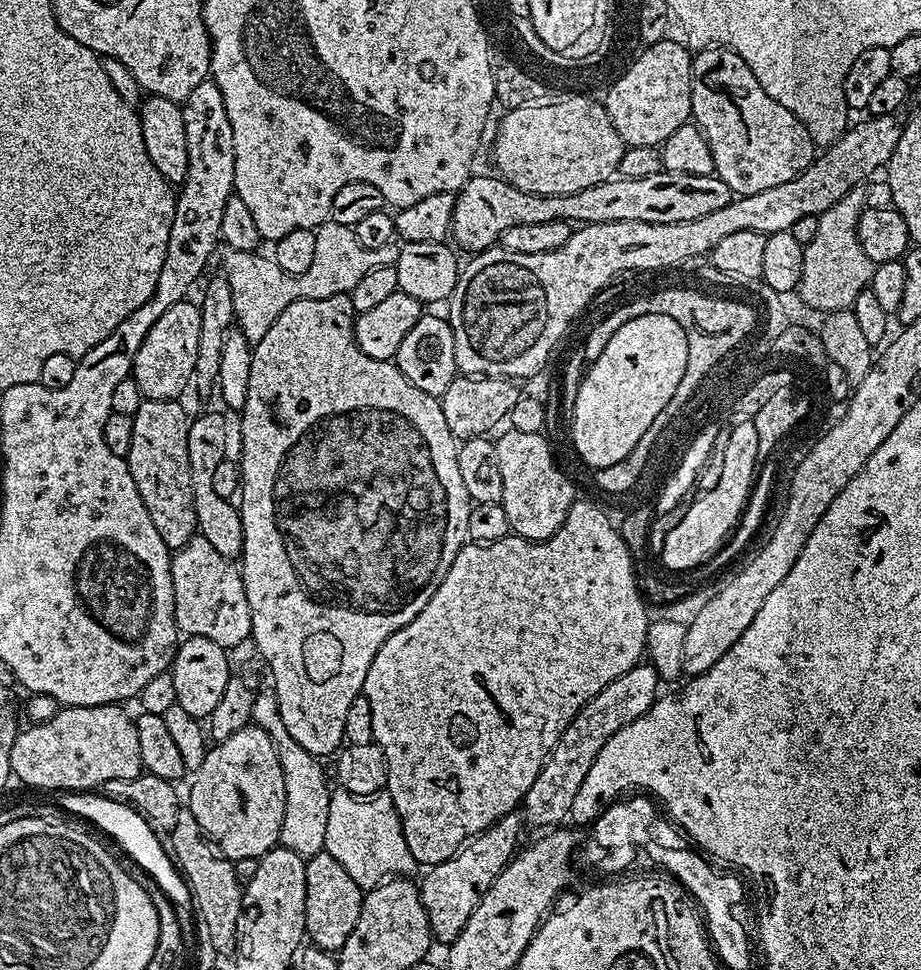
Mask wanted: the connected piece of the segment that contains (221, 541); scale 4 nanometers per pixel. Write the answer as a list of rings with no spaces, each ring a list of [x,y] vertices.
[[[204,412],[201,416],[193,415],[191,417],[188,426],[188,453],[190,454],[190,474],[192,475],[197,533],[202,538],[206,538],[226,559],[235,561],[244,551],[240,510],[232,500],[218,498],[218,494],[214,490],[214,470],[218,467],[218,462],[222,462],[229,455],[228,428],[218,413]]]

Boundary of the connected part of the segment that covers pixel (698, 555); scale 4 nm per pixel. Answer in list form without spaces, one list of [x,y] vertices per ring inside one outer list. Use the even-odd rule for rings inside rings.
[[[741,424],[736,431],[730,432],[730,439],[727,440],[725,462],[723,463],[723,477],[720,485],[717,485],[715,492],[708,493],[704,500],[699,500],[696,506],[687,505],[682,514],[682,522],[666,534],[664,549],[660,552],[659,559],[669,568],[669,573],[681,574],[699,566],[715,556],[722,545],[729,539],[730,533],[737,527],[741,513],[745,509],[749,497],[753,492],[754,481],[758,473],[758,461],[761,459],[758,454],[758,432],[753,431],[751,424]]]

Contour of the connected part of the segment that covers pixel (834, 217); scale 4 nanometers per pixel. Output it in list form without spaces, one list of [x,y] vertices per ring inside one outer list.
[[[853,190],[845,194],[830,210],[821,214],[814,238],[804,245],[802,278],[798,297],[808,308],[819,314],[842,312],[851,309],[852,304],[871,285],[873,263],[866,258],[862,242],[858,242],[858,218],[865,210],[864,193]]]

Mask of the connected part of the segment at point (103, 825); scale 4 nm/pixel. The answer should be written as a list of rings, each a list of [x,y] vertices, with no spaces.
[[[64,790],[59,793],[59,796],[60,804],[66,811],[73,812],[74,815],[81,816],[82,819],[89,820],[92,824],[97,824],[106,835],[113,836],[120,843],[120,848],[124,851],[123,855],[134,861],[142,870],[146,870],[150,878],[154,878],[154,882],[162,886],[166,898],[170,898],[170,902],[177,910],[193,907],[192,892],[188,889],[188,881],[176,867],[169,849],[165,845],[164,848],[160,845],[161,837],[156,829],[136,808],[119,800],[108,799],[103,794],[89,794],[84,790]]]

